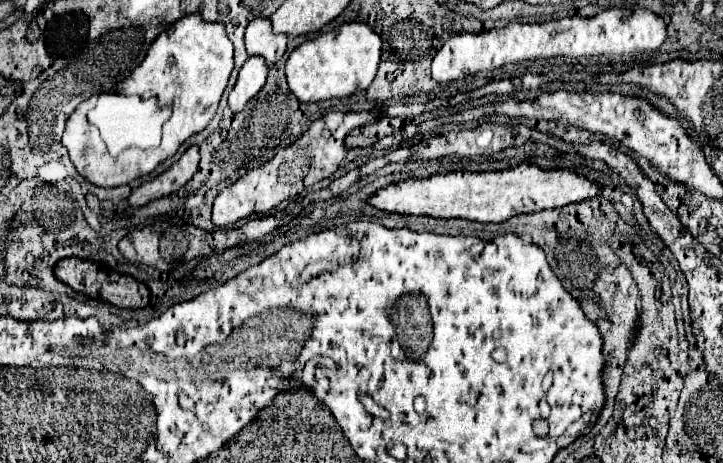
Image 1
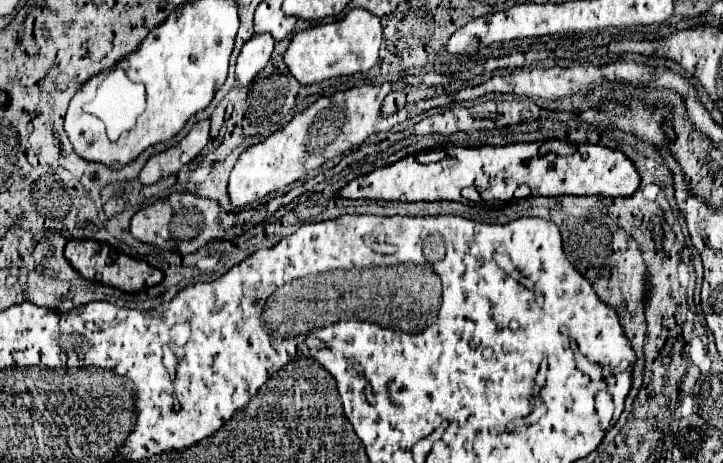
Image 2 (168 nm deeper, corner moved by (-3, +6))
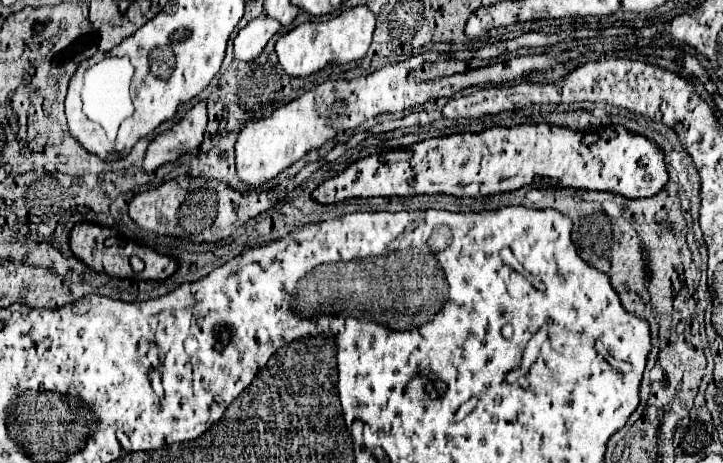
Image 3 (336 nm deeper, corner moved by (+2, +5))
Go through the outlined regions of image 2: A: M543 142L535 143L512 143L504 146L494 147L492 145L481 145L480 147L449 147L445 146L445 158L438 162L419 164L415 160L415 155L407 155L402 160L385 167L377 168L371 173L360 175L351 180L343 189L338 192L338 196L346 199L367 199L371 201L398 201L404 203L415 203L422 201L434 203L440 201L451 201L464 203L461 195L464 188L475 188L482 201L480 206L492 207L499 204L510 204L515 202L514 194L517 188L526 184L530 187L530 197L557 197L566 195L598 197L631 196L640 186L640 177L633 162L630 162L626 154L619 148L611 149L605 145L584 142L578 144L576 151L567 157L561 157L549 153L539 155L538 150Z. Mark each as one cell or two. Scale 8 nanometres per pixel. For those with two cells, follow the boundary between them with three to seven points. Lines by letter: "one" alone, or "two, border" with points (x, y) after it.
A: one

